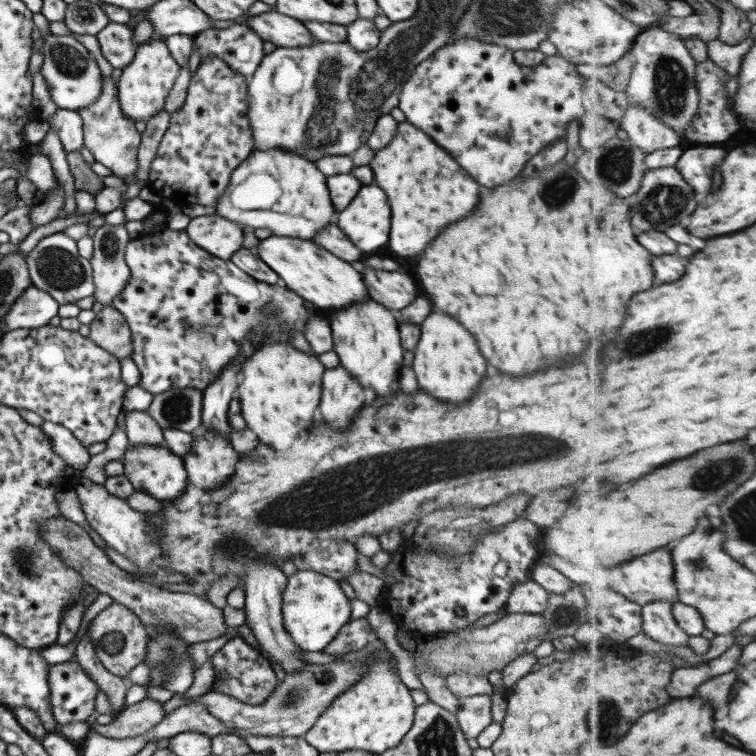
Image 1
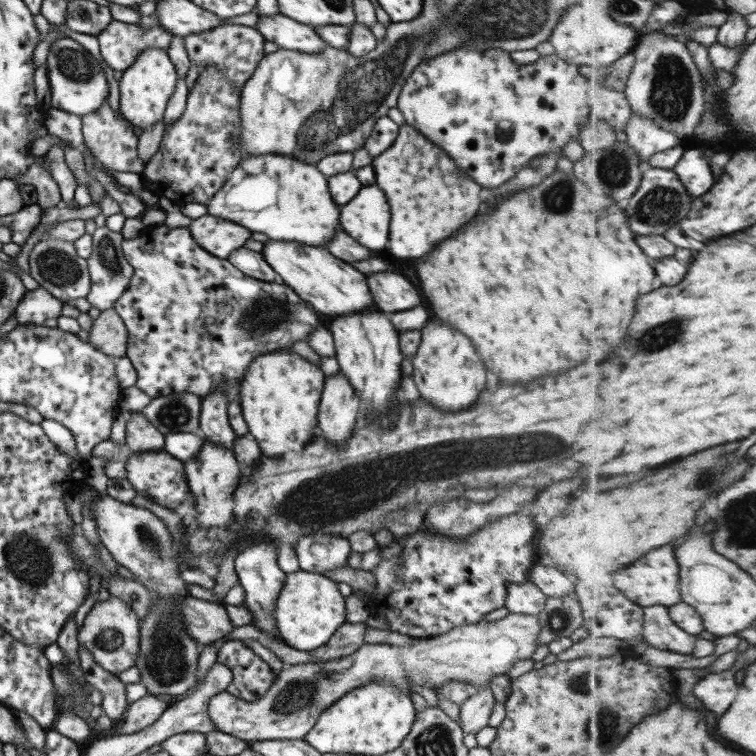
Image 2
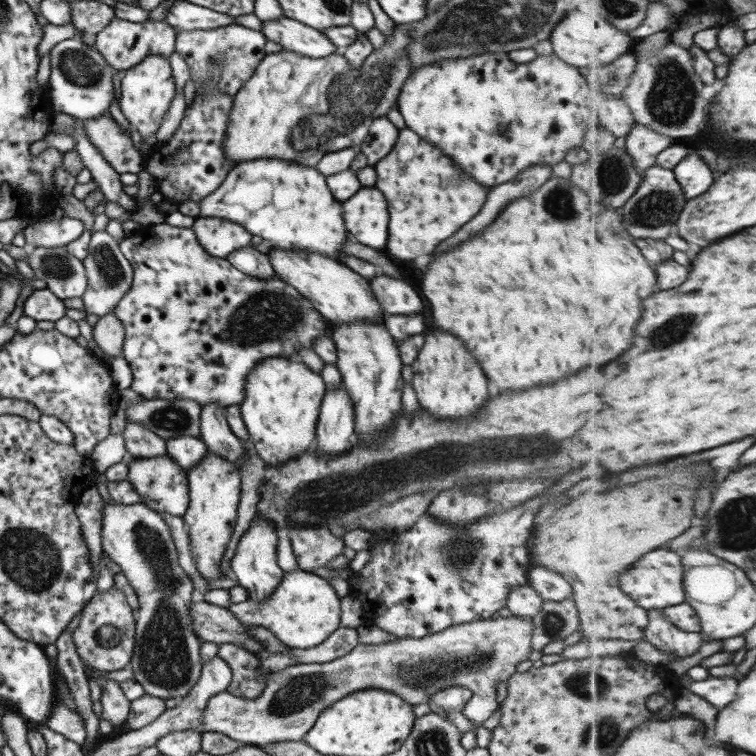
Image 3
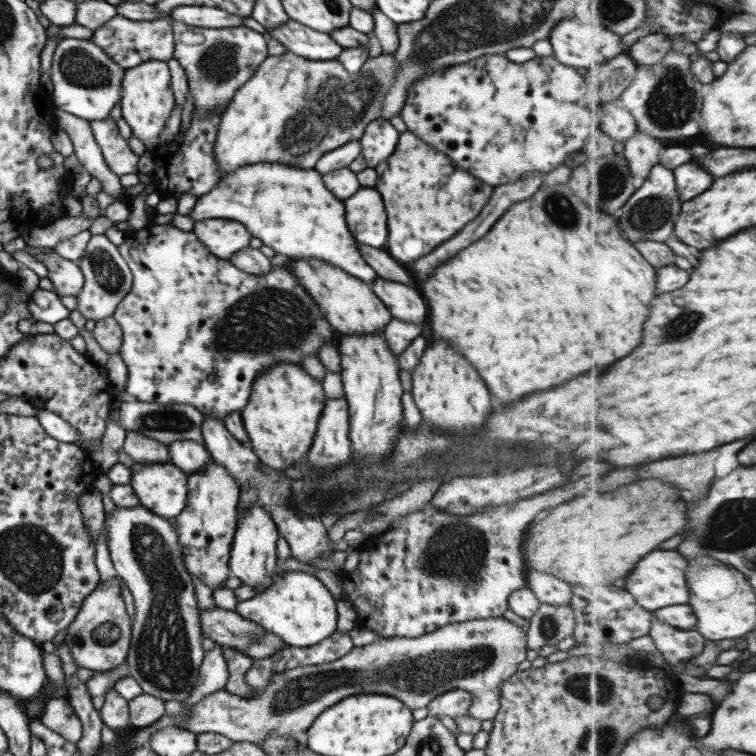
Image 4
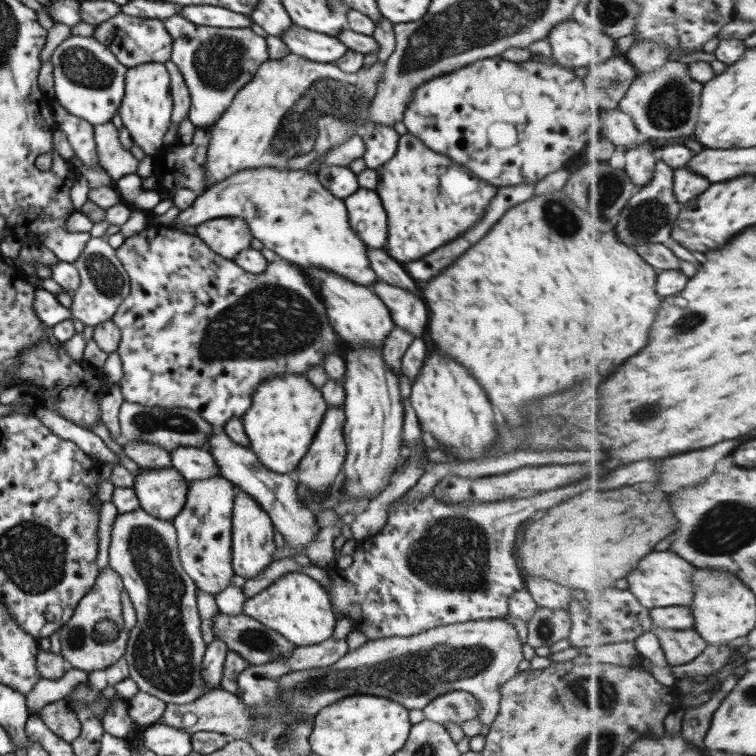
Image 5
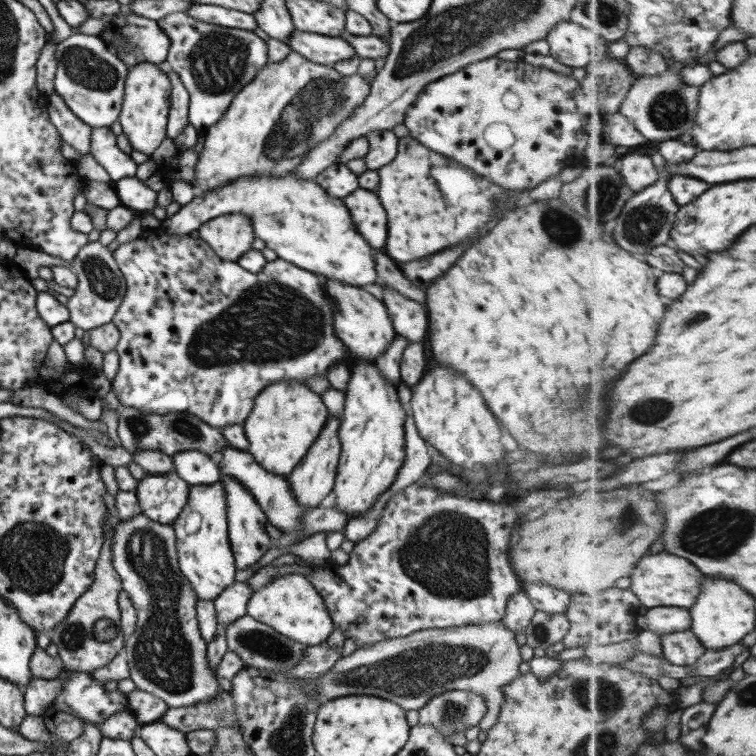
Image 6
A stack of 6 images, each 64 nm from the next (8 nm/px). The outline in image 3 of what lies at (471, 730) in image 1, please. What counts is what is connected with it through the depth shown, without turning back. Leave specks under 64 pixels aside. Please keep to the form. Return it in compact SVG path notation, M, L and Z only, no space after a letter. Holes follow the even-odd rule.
M531 617L490 618L454 624L442 631L422 637L395 639L380 644L357 643L347 654L323 664L297 664L270 674L263 691L255 699L244 699L229 694L226 690L209 697L201 711L201 723L197 731L217 732L246 745L264 746L269 742L299 741L313 726L318 714L331 704L341 700L351 692L379 688L400 696L403 702L417 706L425 704L427 698L443 688L461 686L471 690L469 700L461 708L461 714L473 722L475 728L481 726L498 708L495 686L505 682L516 672L516 664L527 660L531 648Z

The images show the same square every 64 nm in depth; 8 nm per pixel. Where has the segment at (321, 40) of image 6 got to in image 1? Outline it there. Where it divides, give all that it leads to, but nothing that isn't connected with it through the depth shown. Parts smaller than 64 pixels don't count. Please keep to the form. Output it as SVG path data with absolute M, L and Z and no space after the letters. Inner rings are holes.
M277 11L259 13L243 23L253 29L263 42L272 42L276 47L301 48L318 42L301 21Z

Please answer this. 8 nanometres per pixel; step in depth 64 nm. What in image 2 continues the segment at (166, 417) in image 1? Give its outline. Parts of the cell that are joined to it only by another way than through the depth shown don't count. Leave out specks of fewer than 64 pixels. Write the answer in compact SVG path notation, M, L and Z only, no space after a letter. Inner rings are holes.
M171 392L152 398L140 414L161 434L195 432L198 427L201 399L191 392Z

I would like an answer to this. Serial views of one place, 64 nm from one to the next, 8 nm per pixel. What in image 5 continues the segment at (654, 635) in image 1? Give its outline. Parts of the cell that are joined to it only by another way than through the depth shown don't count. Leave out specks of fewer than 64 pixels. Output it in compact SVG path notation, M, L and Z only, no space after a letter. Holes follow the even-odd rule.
M654 628L653 632L659 635L667 662L673 667L693 662L708 646L695 628L684 631Z

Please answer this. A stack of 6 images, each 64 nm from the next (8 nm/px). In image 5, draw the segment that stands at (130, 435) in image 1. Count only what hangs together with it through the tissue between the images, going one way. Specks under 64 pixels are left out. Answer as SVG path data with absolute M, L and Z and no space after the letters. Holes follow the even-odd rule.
M131 440L122 444L125 456L137 464L139 469L149 468L149 470L161 470L161 468L171 468L171 461L168 452L161 446L147 444L141 440Z

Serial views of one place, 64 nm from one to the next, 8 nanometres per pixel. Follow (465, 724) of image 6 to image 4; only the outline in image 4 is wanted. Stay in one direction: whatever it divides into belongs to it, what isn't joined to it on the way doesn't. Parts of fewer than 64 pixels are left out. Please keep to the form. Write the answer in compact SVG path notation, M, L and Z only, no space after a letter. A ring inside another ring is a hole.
M451 689L429 701L426 706L426 716L437 719L441 716L449 716L452 719L457 716L467 716L469 704L471 704L471 695L468 691Z

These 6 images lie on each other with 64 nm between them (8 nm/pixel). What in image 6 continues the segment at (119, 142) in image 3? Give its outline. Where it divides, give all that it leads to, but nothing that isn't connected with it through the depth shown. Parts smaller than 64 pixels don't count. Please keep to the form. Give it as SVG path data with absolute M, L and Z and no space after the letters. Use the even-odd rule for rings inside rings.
M109 127L90 130L89 154L105 170L111 183L121 178L131 178L136 173L136 164L128 154L119 150Z

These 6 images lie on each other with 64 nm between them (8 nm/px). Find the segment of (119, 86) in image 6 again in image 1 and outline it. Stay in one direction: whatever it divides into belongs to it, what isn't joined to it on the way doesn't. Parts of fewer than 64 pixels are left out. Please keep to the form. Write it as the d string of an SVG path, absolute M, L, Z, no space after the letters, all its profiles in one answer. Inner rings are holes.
M47 32L44 40L38 41L36 49L43 55L40 76L46 83L51 102L58 109L77 112L96 102L102 92L102 76L94 58L76 39Z

